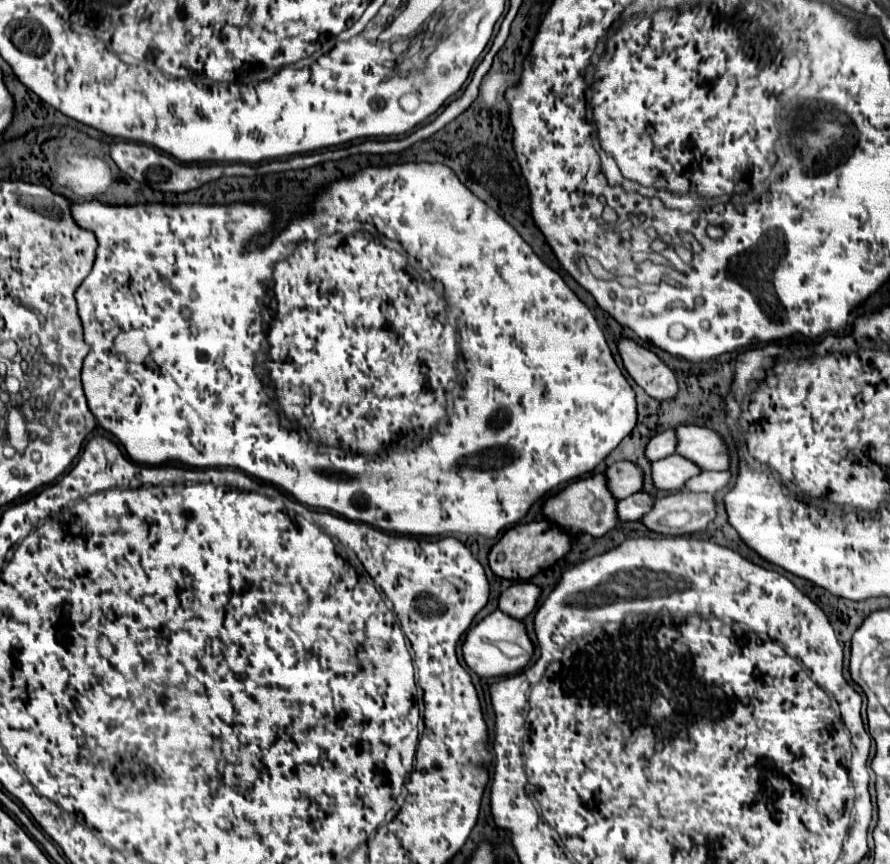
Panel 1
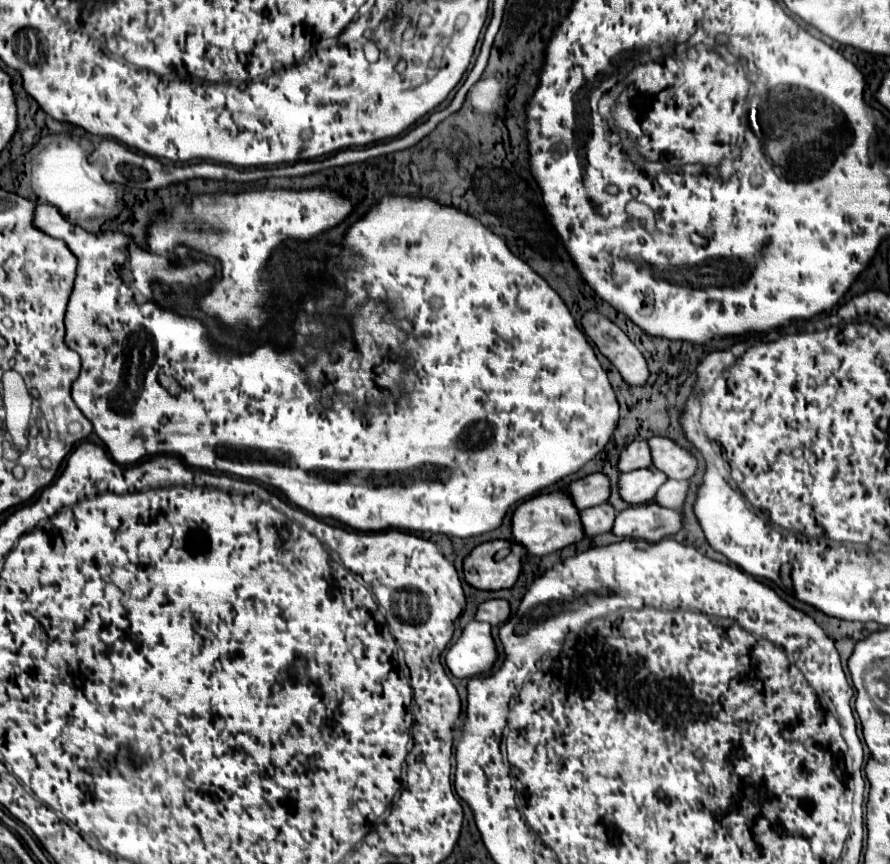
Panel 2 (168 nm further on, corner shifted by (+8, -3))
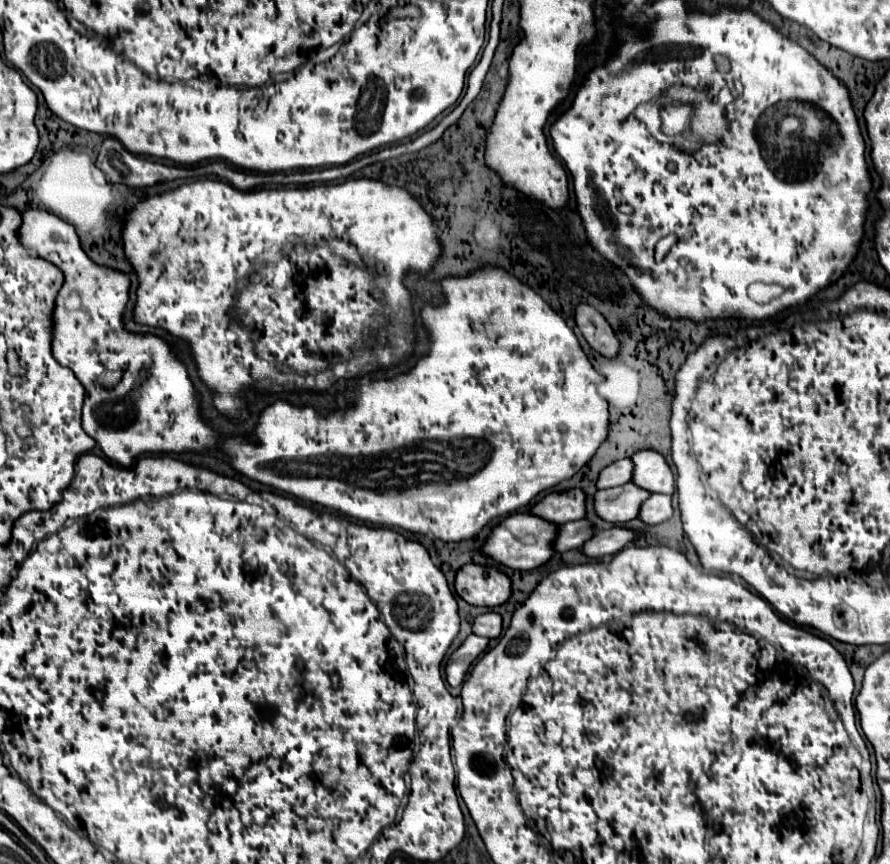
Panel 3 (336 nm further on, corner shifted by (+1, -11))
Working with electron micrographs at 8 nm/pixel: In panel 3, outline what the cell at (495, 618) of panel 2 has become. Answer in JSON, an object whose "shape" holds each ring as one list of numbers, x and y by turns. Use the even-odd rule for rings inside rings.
{"shape":[[487,612,481,614,473,620,473,634,477,636,485,636,485,638,497,638,501,634,503,626,501,626,501,616,495,612]]}

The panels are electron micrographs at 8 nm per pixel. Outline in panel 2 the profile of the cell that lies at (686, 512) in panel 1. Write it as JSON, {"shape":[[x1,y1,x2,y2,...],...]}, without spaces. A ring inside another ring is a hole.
{"shape":[[656,502,638,504,622,510,616,516,612,532,622,538,642,538,646,542,660,542,682,530,684,514,672,508,660,508]]}

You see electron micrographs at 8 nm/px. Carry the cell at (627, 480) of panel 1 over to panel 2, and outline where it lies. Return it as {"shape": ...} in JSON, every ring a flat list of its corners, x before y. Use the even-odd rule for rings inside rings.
{"shape":[[596,472,596,474,590,474,586,478,580,478,572,484,568,484,568,492,570,492,576,508,580,508,580,510,598,506,598,504,608,502,608,498,610,498,610,492,612,492,610,478,602,472]]}

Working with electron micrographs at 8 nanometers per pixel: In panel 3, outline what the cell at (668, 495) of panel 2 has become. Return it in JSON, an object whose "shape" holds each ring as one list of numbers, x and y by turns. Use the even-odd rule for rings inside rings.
{"shape":[[651,494,651,498,643,500,643,504,639,508,639,520,647,526,661,524,661,522,669,520,671,514,673,514,671,496,665,496,665,494]]}

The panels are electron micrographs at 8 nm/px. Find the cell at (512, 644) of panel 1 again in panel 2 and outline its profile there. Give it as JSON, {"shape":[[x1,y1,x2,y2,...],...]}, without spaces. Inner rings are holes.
{"shape":[[472,620,464,628,460,640,448,650,446,664,456,678,472,678,488,672,498,656,492,626]]}

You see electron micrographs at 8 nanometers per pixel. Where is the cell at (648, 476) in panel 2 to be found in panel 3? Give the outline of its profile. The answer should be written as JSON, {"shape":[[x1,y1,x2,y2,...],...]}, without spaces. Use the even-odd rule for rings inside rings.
{"shape":[[627,482,617,488,599,490,593,496,595,514,611,524,625,524,639,514,639,504,651,494,643,488,637,488,633,482]]}

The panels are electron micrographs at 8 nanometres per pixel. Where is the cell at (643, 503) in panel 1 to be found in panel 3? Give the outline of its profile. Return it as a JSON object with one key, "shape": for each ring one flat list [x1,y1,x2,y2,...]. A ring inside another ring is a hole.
{"shape":[[575,520,559,526,557,538,555,538,555,552,567,552,573,548,581,548,585,540,593,536,593,528,587,520]]}

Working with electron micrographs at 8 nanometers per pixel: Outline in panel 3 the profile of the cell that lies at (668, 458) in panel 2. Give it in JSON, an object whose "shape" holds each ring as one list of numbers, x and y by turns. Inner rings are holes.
{"shape":[[653,450,635,452,635,454,631,456,631,462,635,464,631,482,635,482,639,488,643,488,643,490,647,490,647,492,659,492,659,494,673,494,673,492,675,492,673,472,671,472,671,468,667,466,667,462,663,460,663,456,661,456,659,452,653,452]]}

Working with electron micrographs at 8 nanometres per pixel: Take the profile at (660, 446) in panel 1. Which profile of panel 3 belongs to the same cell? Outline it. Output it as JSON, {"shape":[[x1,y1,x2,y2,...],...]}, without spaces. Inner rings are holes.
{"shape":[[627,458,605,466,599,472,599,478,597,478,597,490,615,488,615,486,621,486,621,484,627,484,631,480,631,472,633,472,633,464]]}

